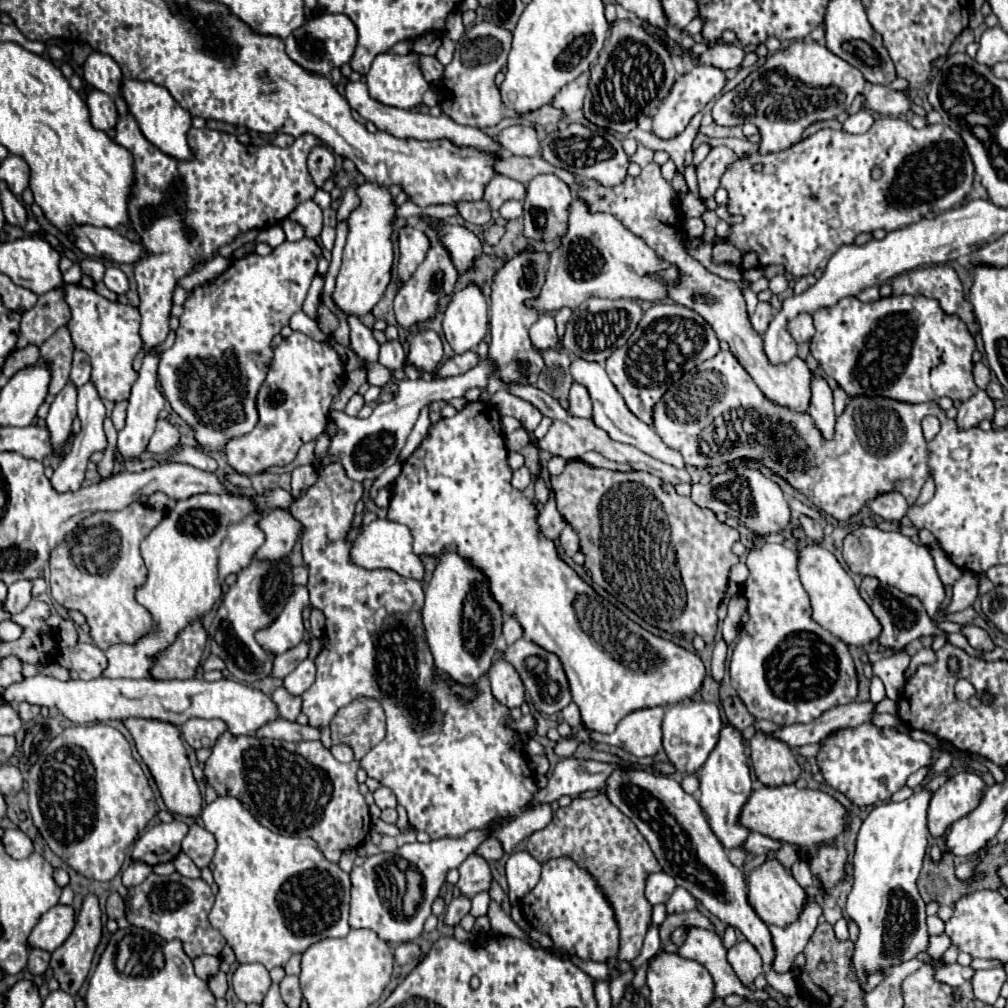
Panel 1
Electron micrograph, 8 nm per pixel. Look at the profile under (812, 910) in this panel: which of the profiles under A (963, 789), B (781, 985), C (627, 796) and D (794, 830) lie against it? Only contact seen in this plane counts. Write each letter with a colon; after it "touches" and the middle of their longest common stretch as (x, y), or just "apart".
A: apart
B: touches (779, 973)
C: touches (772, 944)
D: apart

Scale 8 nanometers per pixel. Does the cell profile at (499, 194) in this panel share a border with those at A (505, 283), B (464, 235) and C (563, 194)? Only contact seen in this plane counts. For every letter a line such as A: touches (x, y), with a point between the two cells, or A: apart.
A: apart
B: apart
C: touches (525, 193)

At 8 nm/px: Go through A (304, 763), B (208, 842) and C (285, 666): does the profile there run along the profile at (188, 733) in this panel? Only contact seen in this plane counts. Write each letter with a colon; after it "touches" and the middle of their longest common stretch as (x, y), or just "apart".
A: touches (218, 737)
B: apart
C: apart

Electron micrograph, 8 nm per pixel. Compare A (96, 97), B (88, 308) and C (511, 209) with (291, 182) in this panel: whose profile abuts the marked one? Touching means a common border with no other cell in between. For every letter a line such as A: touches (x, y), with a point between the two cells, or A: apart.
A: touches (113, 100)
B: touches (139, 325)
C: apart

